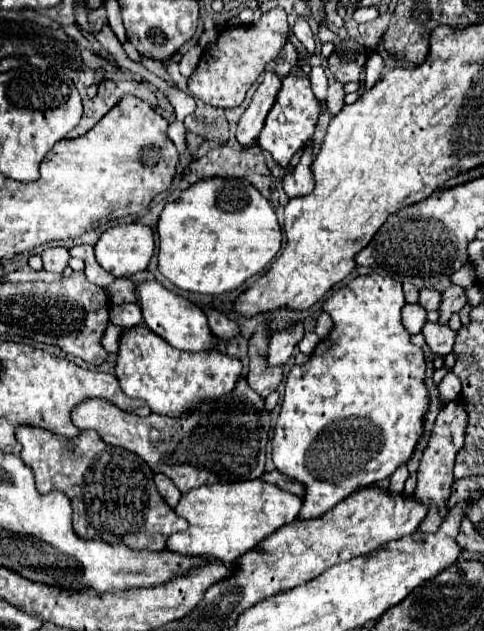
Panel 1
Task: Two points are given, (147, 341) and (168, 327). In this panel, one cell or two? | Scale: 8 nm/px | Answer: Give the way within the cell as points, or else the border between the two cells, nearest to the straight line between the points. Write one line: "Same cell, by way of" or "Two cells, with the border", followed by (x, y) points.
Two cells, with the border (142, 321), (145, 323), (145, 326), (148, 326), (155, 334), (161, 336), (163, 340), (166, 340), (177, 350), (202, 352), (215, 349)

